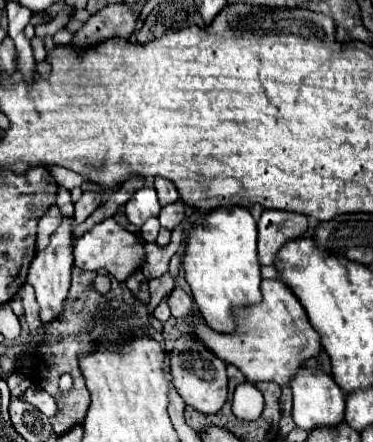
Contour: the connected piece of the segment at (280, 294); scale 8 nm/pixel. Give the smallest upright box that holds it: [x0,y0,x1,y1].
[195,279,321,387]

